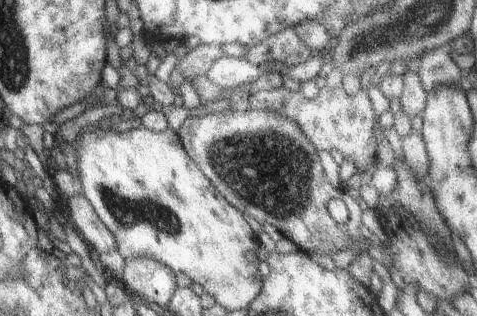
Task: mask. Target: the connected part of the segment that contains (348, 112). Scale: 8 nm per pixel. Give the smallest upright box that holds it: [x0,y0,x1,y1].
[244,85,377,173]

